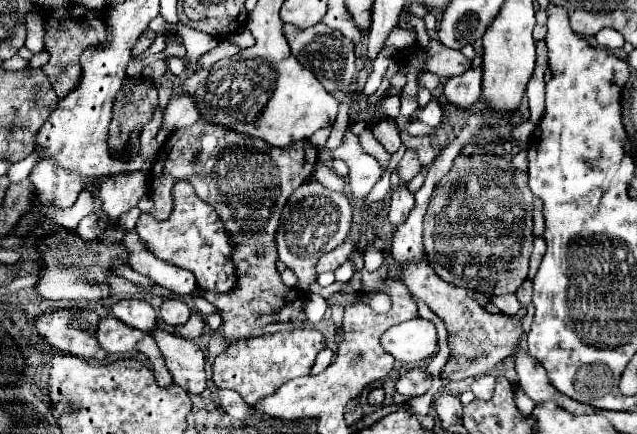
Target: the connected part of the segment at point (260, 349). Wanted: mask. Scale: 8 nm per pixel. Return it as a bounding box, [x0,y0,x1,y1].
[213,329,325,405]

